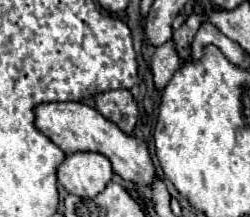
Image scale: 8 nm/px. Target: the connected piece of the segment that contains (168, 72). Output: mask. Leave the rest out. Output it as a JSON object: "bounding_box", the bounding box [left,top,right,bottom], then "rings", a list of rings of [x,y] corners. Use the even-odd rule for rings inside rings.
{"bounding_box":[152,42,180,92],"rings":[[[166,42],[166,44],[158,46],[154,56],[152,56],[154,86],[162,92],[178,68],[180,68],[180,60],[178,60],[178,54],[174,50],[174,44]]]}

